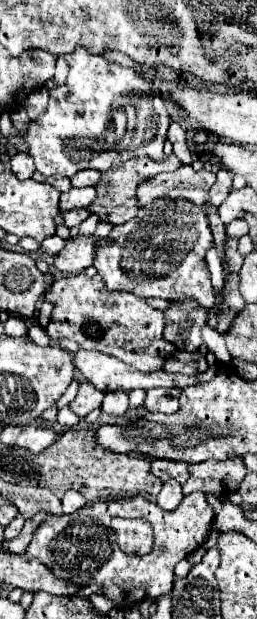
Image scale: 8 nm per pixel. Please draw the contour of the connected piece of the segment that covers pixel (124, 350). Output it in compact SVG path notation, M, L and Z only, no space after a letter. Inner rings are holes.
M85 274L63 276L47 290L45 298L53 302L53 314L47 326L47 334L53 340L69 338L81 348L115 356L139 372L157 372L163 368L165 360L175 354L175 346L163 338L165 318L161 310L151 308L135 294L109 292L99 274L93 278Z

